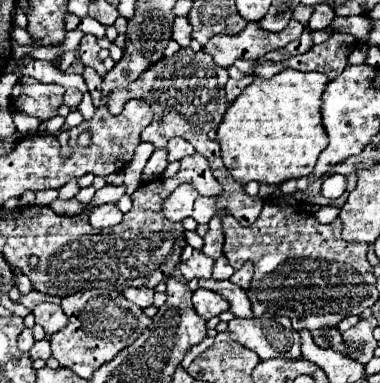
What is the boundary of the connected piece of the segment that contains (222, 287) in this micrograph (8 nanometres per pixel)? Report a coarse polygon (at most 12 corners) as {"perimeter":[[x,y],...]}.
{"perimeter":[[200,280],[200,288],[218,292],[234,316],[250,318],[246,292],[230,280]]}

